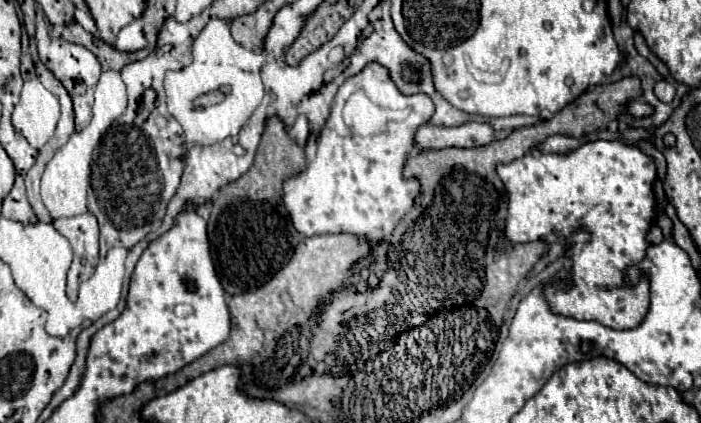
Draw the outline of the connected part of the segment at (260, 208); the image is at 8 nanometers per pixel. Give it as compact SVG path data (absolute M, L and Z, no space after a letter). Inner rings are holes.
M273 117L265 125L265 133L261 137L255 163L253 167L241 175L237 181L229 183L219 191L219 197L211 209L211 217L207 223L209 233L209 245L211 245L211 259L217 271L217 277L229 295L239 295L245 291L253 291L261 285L265 285L293 255L293 249L301 243L303 235L291 227L289 213L283 211L283 181L289 177L289 173L297 173L305 165L305 151L297 143L291 141L285 125Z

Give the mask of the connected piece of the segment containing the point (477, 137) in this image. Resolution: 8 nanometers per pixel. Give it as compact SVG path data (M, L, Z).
M425 123L415 135L415 147L421 151L447 147L479 147L493 141L493 127L489 123L465 123L461 127L437 127Z

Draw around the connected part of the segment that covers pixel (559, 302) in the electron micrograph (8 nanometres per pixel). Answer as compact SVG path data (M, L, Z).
M593 141L593 143L585 143L581 145L579 149L575 149L573 153L569 155L525 155L523 159L515 159L511 163L505 163L505 165L497 165L497 175L501 177L501 181L505 183L505 189L509 193L509 215L507 215L507 221L505 221L505 237L507 241L511 243L527 243L527 241L537 241L545 235L551 235L551 231L565 239L567 245L571 247L569 249L569 255L573 259L573 267L569 269L571 271L571 283L567 285L551 285L551 287L545 287L545 295L547 295L547 301L553 309L553 313L559 313L559 315L567 315L567 317L573 317L573 319L587 319L587 321L597 321L605 327L611 327L611 329L631 329L631 327L637 327L645 313L647 313L647 307L649 307L649 283L647 279L643 279L637 287L627 287L625 285L625 267L627 265L633 265L633 263L639 263L643 257L645 257L645 251L649 247L645 235L651 227L651 221L649 219L655 219L655 195L653 195L653 181L657 177L657 169L655 169L655 163L651 157L643 155L637 147L629 147L625 145L623 141Z

